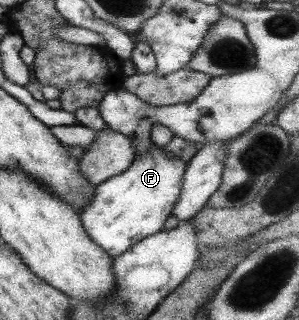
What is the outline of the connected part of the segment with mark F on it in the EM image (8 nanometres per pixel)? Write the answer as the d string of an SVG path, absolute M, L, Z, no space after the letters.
M152 145L144 154L138 155L124 172L108 177L95 186L92 201L88 201L88 205L84 205L84 209L79 214L84 232L93 243L98 245L98 248L102 248L104 253L112 258L118 257L145 236L160 232L164 222L171 216L174 204L178 201L178 195L181 195L185 168L183 160L172 153L167 153L158 145Z

